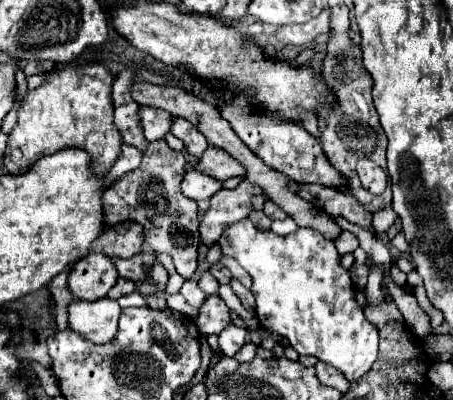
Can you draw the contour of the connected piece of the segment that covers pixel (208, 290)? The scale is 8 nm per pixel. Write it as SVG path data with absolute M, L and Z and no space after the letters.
M205 272L205 274L199 278L199 288L201 288L205 294L209 294L209 296L219 294L219 282L217 282L209 272Z

